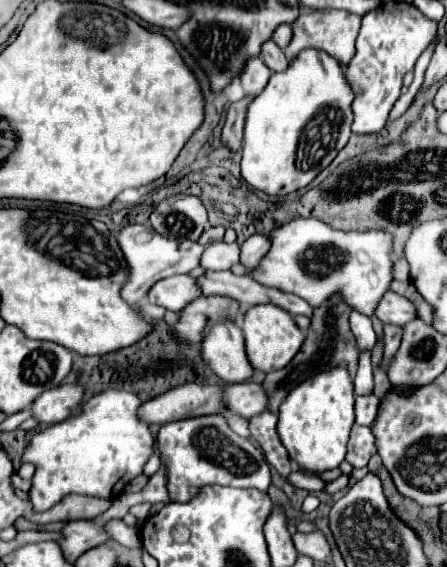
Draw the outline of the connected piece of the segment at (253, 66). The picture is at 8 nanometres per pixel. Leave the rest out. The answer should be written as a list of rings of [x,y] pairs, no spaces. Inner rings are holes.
[[[261,58],[247,60],[247,68],[243,68],[243,76],[241,76],[245,94],[253,98],[259,96],[267,86],[267,82],[269,82],[269,68],[263,64],[263,60]]]

